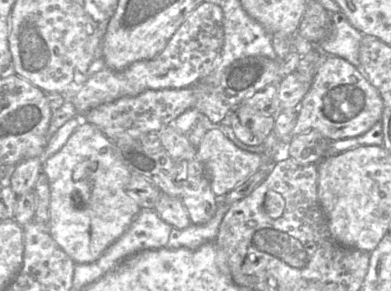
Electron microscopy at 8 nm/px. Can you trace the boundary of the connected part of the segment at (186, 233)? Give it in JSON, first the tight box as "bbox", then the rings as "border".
{"bbox":[166,200,229,250],"border":[[[218,200],[217,211],[208,222],[199,225],[190,224],[184,229],[172,227],[166,247],[170,249],[186,248],[194,250],[206,243],[214,242],[221,221],[229,206]]]}

